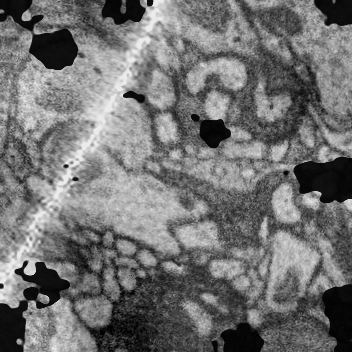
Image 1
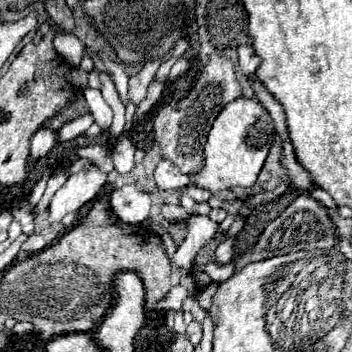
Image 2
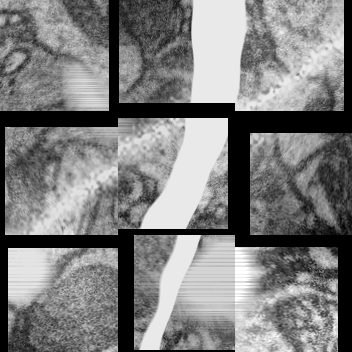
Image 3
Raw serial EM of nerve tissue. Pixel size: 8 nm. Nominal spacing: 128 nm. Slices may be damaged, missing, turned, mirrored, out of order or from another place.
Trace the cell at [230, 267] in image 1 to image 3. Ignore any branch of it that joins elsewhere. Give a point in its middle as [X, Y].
[120, 191]

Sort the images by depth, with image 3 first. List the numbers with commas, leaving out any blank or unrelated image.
3, 2, 1

